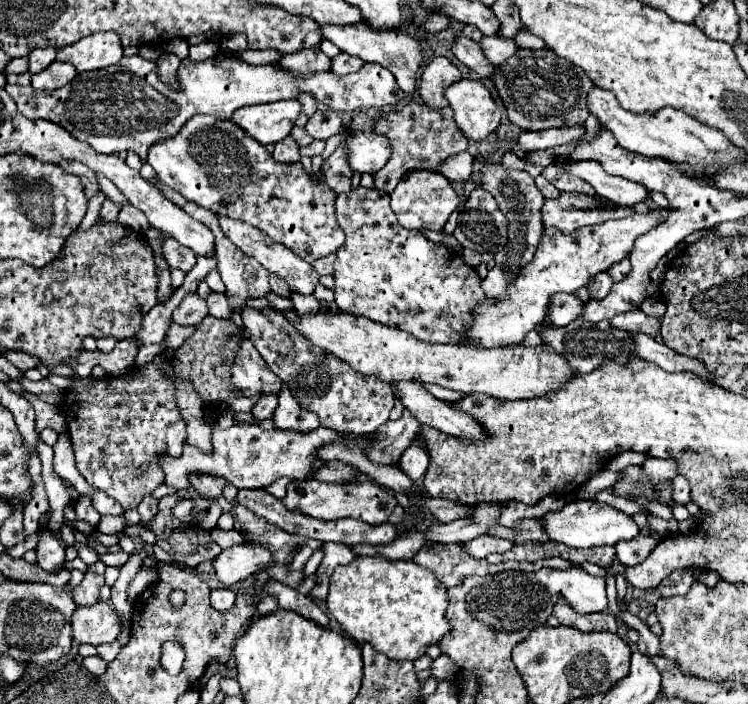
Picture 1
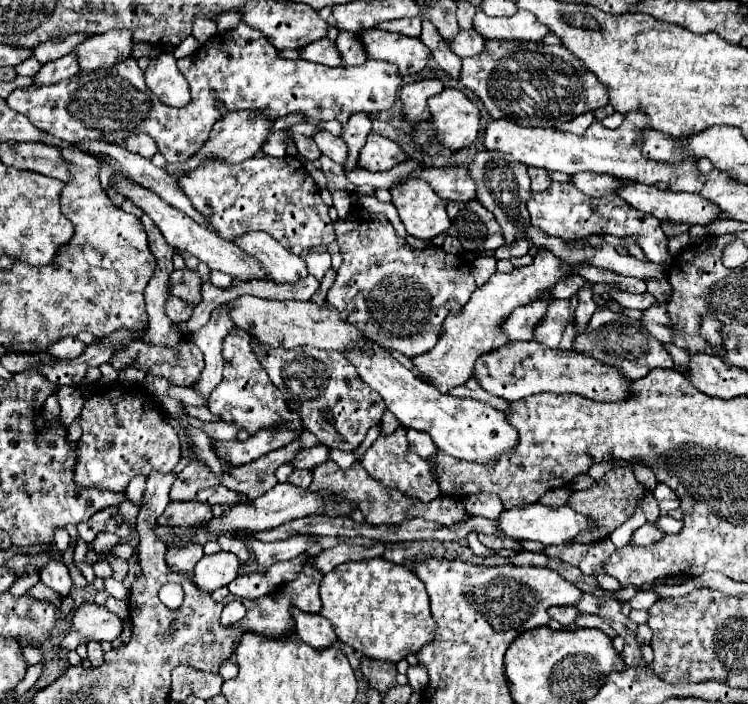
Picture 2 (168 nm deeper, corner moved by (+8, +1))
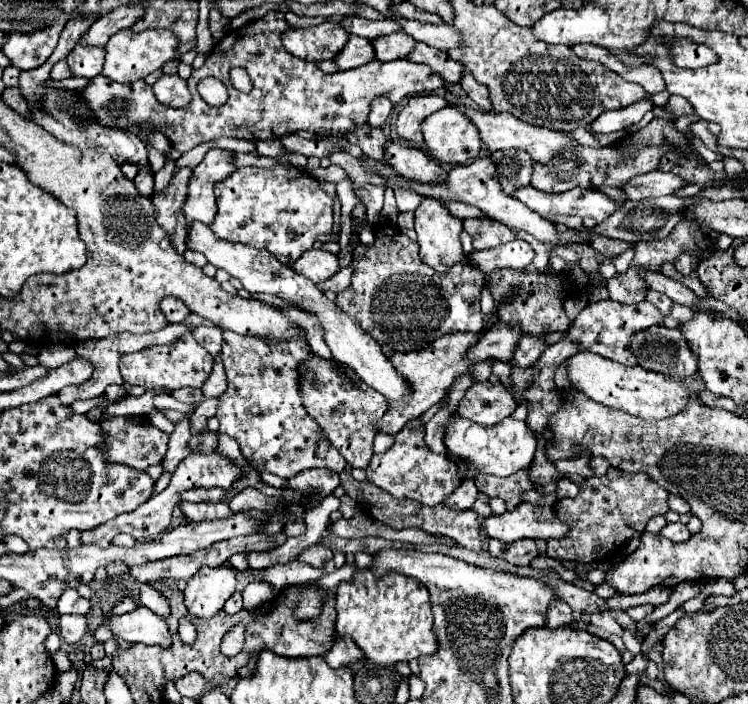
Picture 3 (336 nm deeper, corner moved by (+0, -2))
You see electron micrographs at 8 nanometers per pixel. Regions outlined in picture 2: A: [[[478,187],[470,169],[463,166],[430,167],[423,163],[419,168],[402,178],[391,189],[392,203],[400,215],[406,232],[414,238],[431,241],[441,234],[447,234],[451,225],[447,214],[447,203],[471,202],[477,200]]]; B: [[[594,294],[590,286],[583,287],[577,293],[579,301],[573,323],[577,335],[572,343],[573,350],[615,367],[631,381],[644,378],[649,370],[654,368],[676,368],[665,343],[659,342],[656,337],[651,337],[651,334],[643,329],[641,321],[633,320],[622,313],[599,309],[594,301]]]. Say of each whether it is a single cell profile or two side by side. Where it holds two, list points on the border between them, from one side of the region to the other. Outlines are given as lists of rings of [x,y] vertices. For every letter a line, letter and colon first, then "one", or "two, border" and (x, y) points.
A: two, border (399, 183), (411, 178), (424, 180), (447, 202)
B: two, border (598, 309), (593, 313), (586, 327), (577, 333)

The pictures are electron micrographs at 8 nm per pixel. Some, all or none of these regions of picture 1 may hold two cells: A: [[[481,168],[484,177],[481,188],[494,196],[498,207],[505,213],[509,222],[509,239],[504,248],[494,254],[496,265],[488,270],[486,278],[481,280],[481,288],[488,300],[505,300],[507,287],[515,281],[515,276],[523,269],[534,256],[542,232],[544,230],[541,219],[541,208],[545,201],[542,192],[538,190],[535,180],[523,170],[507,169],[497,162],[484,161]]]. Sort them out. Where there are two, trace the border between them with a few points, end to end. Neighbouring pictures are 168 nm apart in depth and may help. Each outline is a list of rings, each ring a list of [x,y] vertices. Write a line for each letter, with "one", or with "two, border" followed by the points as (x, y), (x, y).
A: one

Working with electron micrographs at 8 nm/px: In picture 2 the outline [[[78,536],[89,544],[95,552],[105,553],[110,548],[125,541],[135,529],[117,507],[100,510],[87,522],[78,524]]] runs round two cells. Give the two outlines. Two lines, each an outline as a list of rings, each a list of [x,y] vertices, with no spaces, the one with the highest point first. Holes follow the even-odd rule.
[[[117,507],[100,510],[87,522],[78,524],[77,528],[79,538],[82,538],[86,544],[92,543],[102,532],[110,532],[119,536],[121,541],[125,541],[135,529],[134,524],[127,521]]]
[[[102,532],[96,536],[95,540],[89,544],[91,548],[94,549],[95,552],[105,553],[110,550],[110,548],[116,546],[121,541],[119,536],[115,536],[110,532]]]

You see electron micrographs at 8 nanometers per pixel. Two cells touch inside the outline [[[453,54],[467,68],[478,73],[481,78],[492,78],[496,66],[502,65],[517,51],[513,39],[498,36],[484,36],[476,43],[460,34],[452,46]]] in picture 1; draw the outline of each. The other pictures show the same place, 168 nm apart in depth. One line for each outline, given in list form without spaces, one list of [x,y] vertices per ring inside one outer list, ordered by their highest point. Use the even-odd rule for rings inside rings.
[[[460,34],[452,46],[453,54],[467,68],[478,73],[481,78],[492,78],[496,72],[496,66],[483,55],[479,43],[471,41],[464,34]]]
[[[484,36],[479,41],[479,46],[483,51],[483,55],[486,55],[486,58],[494,66],[502,65],[502,63],[516,54],[517,51],[517,45],[515,45],[513,39],[498,36]]]

